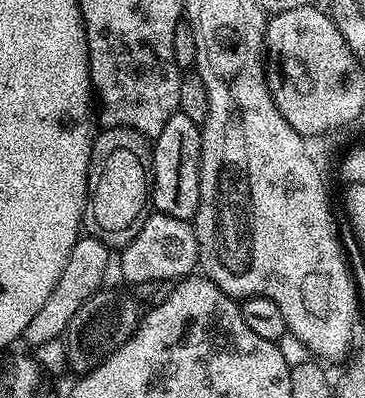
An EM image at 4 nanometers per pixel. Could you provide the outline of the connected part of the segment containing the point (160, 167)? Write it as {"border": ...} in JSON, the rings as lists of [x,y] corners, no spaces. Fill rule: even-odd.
{"border":[[[176,111],[165,124],[165,129],[153,140],[151,173],[153,186],[150,188],[150,202],[154,210],[161,215],[194,220],[201,201],[201,147],[203,132],[200,124],[189,121],[183,111]]]}

